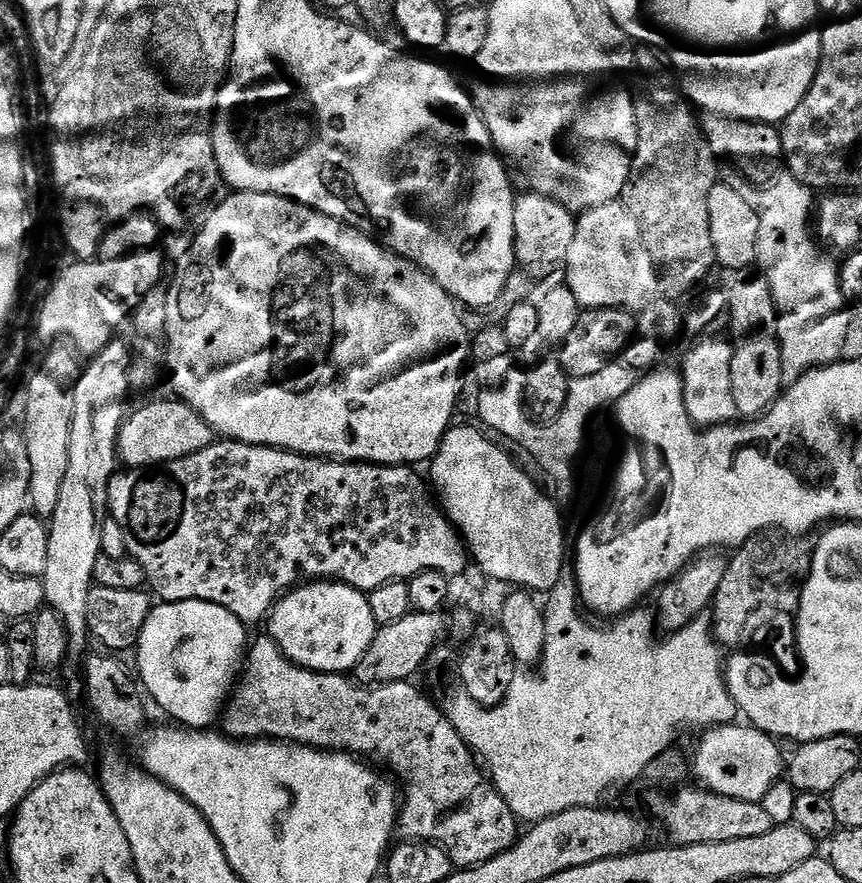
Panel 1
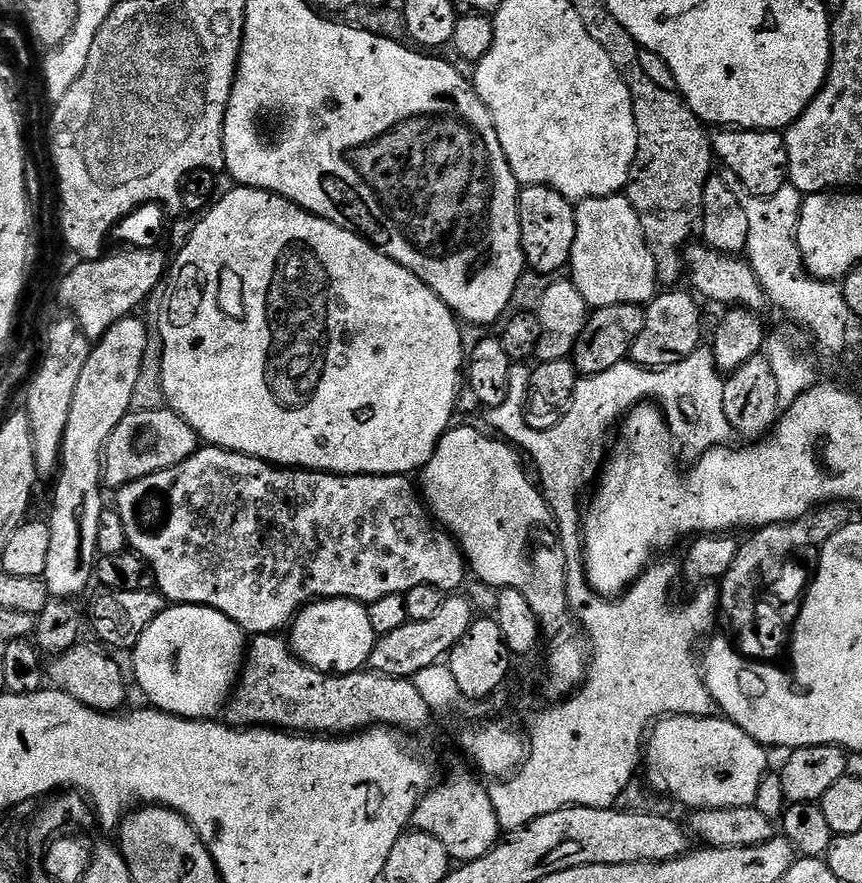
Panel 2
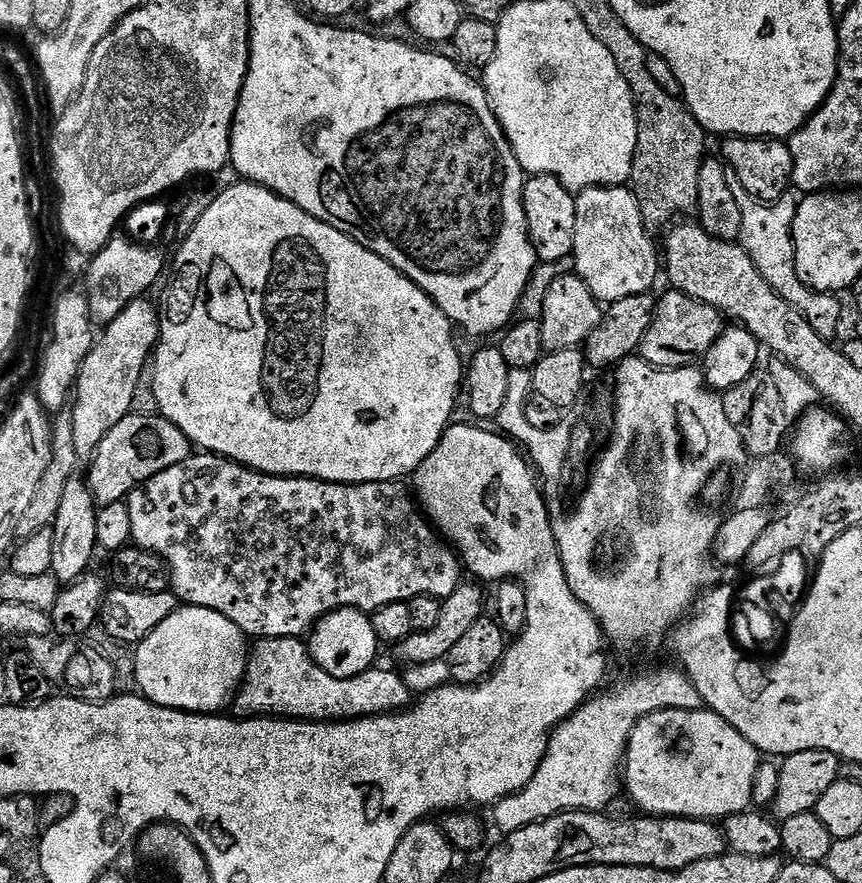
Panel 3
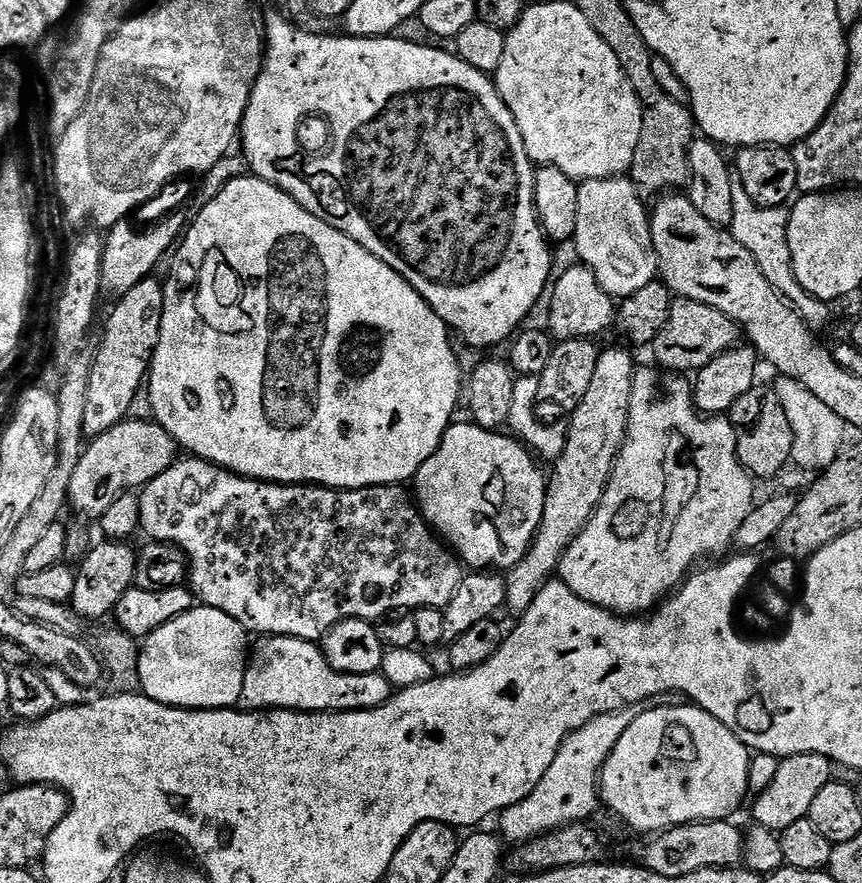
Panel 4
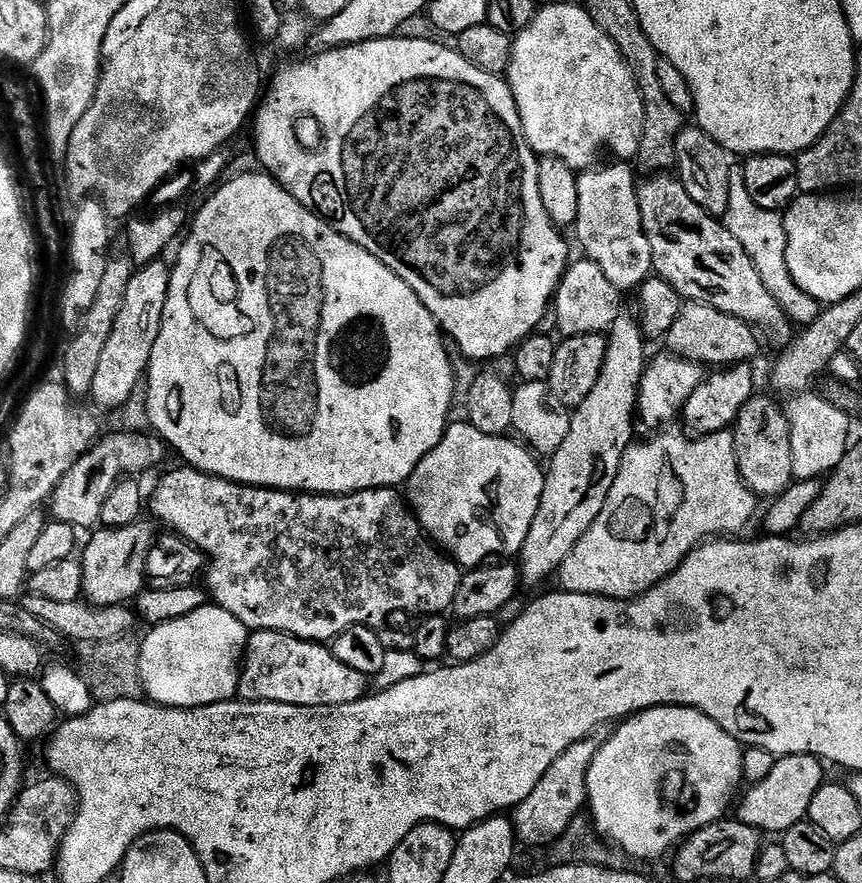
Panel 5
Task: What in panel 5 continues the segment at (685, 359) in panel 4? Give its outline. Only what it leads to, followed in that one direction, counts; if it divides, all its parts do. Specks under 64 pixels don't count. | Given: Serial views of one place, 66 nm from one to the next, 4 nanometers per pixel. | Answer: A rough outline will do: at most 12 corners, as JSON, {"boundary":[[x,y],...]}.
{"boundary":[[705,304],[681,307],[667,351],[733,366],[760,352],[757,329]]}

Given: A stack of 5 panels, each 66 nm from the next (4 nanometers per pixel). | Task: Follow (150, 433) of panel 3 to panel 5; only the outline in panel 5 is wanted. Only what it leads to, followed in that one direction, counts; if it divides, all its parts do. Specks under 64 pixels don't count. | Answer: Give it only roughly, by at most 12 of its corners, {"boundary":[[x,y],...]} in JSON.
{"boundary":[[152,434],[105,435],[52,491],[59,523],[100,524],[122,477],[166,453]]}

